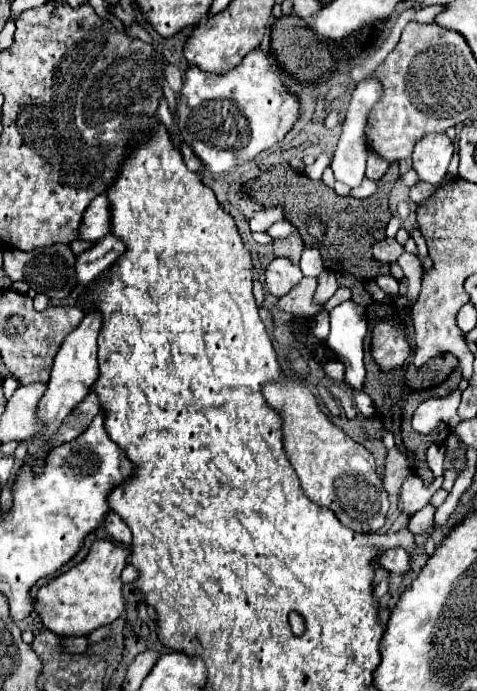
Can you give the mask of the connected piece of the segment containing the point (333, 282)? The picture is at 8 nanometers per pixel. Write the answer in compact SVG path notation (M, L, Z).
M324 269L317 277L317 281L314 301L316 303L326 302L338 289L336 275L334 272Z

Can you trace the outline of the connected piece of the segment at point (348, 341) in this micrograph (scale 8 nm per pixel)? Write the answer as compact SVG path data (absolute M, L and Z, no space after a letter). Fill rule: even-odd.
M344 301L330 311L330 335L326 339L328 347L344 363L344 383L352 389L364 387L364 337L368 321L366 309L354 301Z

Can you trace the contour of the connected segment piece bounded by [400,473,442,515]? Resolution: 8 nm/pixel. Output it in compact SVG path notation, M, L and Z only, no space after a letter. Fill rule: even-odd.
M410 473L404 483L402 483L402 491L400 491L400 503L404 507L406 515L414 515L416 511L420 511L424 505L428 505L430 497L442 487L442 477L434 479L434 483L426 485L418 475Z

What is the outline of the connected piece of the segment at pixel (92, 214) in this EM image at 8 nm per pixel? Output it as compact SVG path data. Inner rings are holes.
M98 195L86 209L84 213L84 221L80 225L80 239L82 241L98 241L104 235L110 233L110 205L106 203L106 195Z

